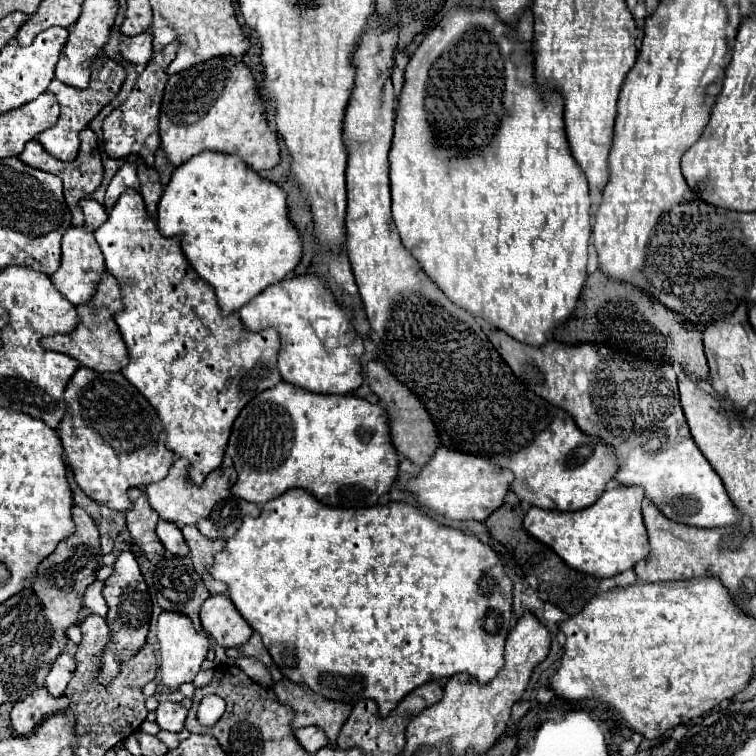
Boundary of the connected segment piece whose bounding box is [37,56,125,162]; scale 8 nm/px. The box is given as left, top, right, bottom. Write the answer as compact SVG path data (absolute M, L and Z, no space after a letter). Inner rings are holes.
M97 56L95 62L91 64L91 84L87 90L79 90L79 88L71 88L59 80L53 80L49 84L49 92L55 94L57 102L61 104L61 116L59 116L59 122L51 128L51 130L45 130L39 134L39 142L41 146L45 146L45 150L49 154L55 154L59 160L65 160L65 162L71 162L73 158L77 158L77 150L79 150L79 132L83 128L87 128L87 124L101 112L103 106L107 106L115 96L117 92L121 90L123 82L125 82L125 70L119 62L107 58L107 56Z

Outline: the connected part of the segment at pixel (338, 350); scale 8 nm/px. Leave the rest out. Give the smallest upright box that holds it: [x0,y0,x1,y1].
[239,274,363,394]

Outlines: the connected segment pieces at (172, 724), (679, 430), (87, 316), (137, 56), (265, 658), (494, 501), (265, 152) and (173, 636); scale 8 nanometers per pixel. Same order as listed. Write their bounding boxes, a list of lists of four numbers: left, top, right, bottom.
[[157,700,187,732],[489,328,741,528],[41,274,129,372],[119,30,153,70],[239,632,283,682],[409,448,513,520],[159,56,281,174],[157,612,209,688]]

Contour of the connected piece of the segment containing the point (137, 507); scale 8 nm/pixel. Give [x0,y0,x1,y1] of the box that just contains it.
[127,494,165,564]

